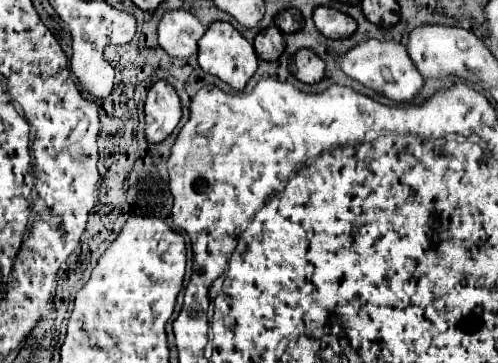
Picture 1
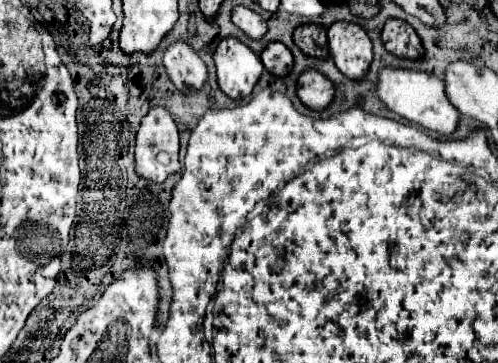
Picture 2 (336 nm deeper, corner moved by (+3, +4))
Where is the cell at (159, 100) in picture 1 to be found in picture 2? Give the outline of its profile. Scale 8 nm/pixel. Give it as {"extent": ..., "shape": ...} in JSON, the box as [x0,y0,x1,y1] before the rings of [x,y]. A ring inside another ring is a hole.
{"extent":[135,107,179,183],"shape":[[[153,107],[143,119],[137,131],[137,145],[135,145],[135,173],[141,179],[163,183],[169,175],[179,171],[179,131],[165,107]]]}

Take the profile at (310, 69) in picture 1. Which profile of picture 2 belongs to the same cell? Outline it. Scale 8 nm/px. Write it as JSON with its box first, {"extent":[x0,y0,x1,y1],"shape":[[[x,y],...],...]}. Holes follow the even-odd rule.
{"extent":[297,69,335,111],"shape":[[[307,69],[297,81],[297,95],[305,107],[323,111],[333,101],[335,87],[325,75],[317,73],[315,69]]]}

